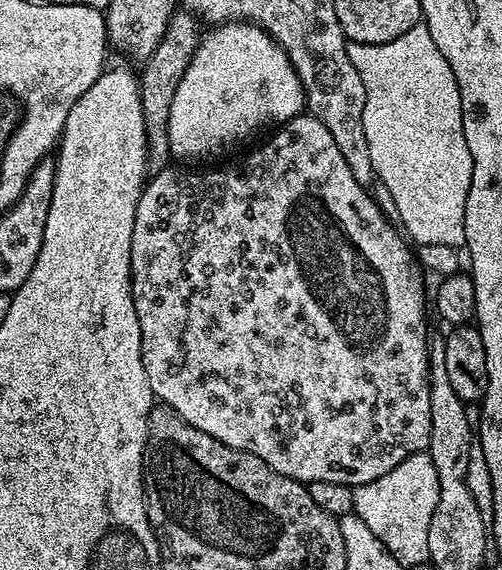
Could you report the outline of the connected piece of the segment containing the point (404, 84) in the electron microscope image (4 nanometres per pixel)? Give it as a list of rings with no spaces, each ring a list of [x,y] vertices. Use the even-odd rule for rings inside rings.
[[[423,24],[411,27],[403,32],[403,36],[395,36],[395,40],[387,40],[387,44],[349,42],[347,56],[363,80],[363,132],[367,132],[373,172],[385,185],[401,217],[404,233],[417,244],[426,242],[460,247],[465,241],[465,209],[473,161],[471,148],[467,148],[467,136],[463,136],[459,84],[455,84],[451,64],[443,60],[443,52],[435,48],[435,40],[431,40],[431,32]]]

